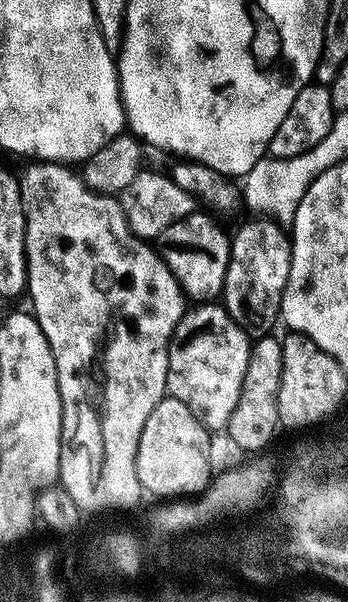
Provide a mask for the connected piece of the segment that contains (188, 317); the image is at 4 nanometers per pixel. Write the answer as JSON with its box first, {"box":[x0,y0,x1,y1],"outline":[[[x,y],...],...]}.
{"box":[167,302,250,430],"outline":[[[200,302],[197,304],[200,305],[197,308],[189,307],[175,323],[175,344],[168,354],[167,395],[178,398],[178,402],[182,402],[188,409],[196,413],[205,428],[224,430],[227,429],[230,422],[230,414],[234,414],[234,406],[238,406],[242,378],[246,376],[250,336],[234,323],[230,314],[219,303]]]}

